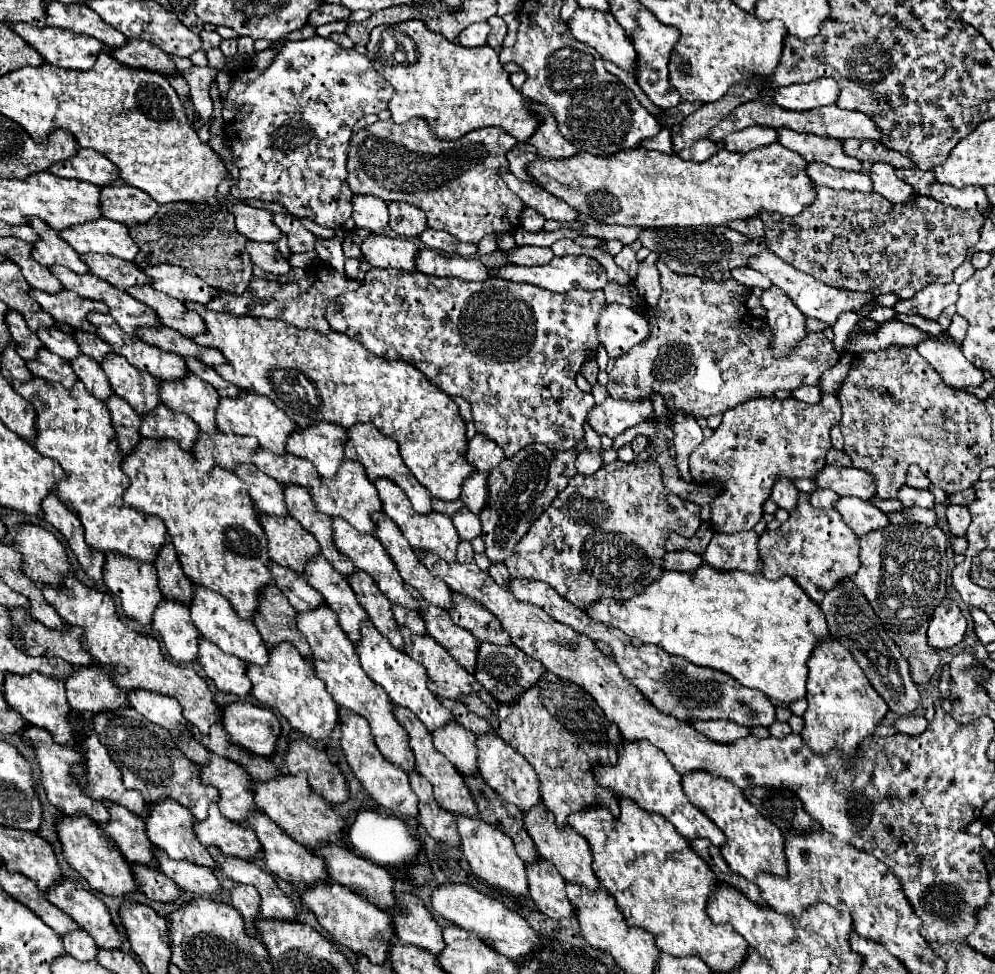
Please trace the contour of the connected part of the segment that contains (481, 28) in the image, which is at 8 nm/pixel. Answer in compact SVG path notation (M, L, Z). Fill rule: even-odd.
M487 22L471 24L467 30L461 32L459 44L461 44L461 46L467 46L467 48L485 46L485 44L487 44L487 34L489 34L489 24L487 24Z

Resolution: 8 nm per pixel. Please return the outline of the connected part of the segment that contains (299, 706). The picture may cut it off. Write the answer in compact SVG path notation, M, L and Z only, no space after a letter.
M281 642L271 650L271 658L267 666L253 666L249 664L247 676L253 678L253 696L273 710L277 710L281 716L287 718L293 730L313 738L313 740L325 740L331 736L333 728L339 724L339 708L333 700L333 696L327 692L325 684L315 678L313 666L299 654L299 650L289 644Z

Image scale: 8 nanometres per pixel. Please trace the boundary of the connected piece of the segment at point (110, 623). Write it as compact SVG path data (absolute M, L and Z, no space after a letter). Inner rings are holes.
M73 574L65 576L63 584L59 588L41 584L41 592L45 594L45 600L57 610L57 614L71 626L83 628L83 650L87 650L93 660L97 660L103 666L125 666L127 672L119 674L113 672L113 682L115 686L123 690L149 690L149 692L159 692L159 694L169 694L175 698L181 708L183 708L183 718L189 720L189 724L197 726L201 734L209 734L209 728L219 722L219 708L213 700L211 690L207 688L207 682L193 670L193 668L181 668L171 664L163 652L161 646L155 638L151 636L141 636L135 630L127 628L115 612L113 598L109 594L103 594L95 588L83 586Z

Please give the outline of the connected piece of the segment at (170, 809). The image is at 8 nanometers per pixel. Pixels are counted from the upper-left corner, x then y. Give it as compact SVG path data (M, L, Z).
M161 798L161 802L151 802L147 804L145 808L145 816L143 816L143 822L145 822L145 834L147 838L161 850L167 850L167 854L175 860L189 860L193 864L199 864L199 866L207 866L211 868L213 872L217 872L217 864L215 860L209 856L207 848L201 846L201 842L197 842L197 836L193 832L193 816L189 814L187 808L183 808L181 804L177 806L177 802L173 802L171 798Z

